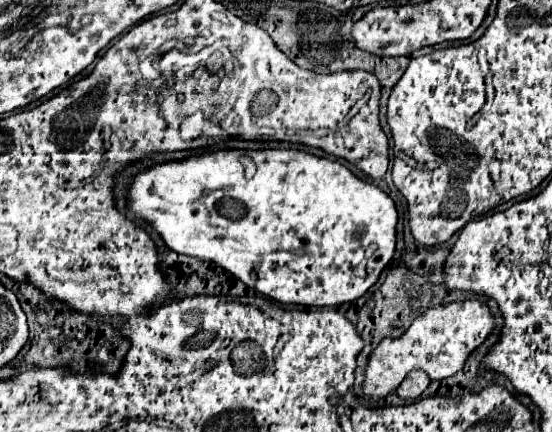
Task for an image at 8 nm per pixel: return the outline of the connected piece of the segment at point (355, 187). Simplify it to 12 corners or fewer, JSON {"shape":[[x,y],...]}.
{"shape":[[300,150],[154,166],[128,208],[282,304],[374,286],[398,212]]}

